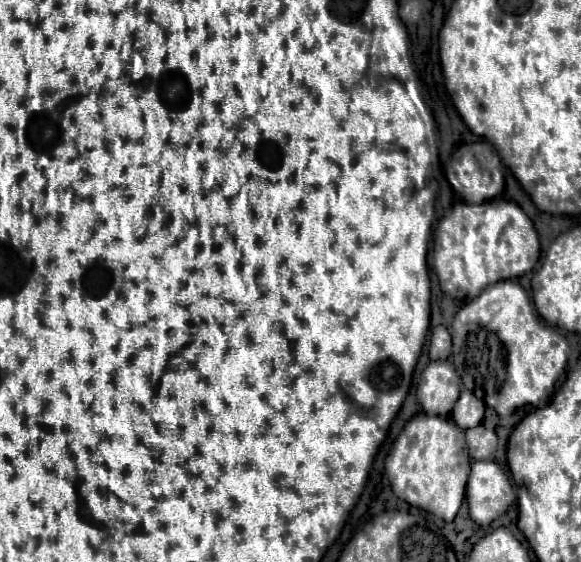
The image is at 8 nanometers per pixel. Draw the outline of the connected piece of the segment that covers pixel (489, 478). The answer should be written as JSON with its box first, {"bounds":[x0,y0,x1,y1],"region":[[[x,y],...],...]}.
{"bounds":[466,461,516,525],"region":[[[474,461],[466,485],[470,517],[478,525],[488,525],[514,503],[516,493],[508,475],[496,461]]]}

